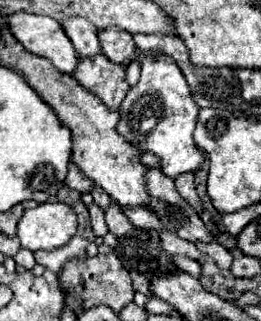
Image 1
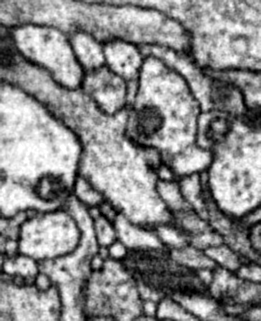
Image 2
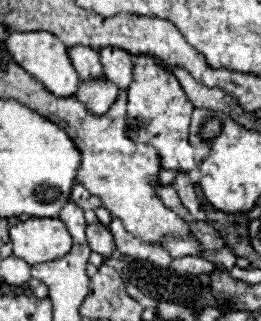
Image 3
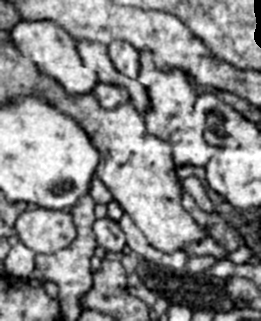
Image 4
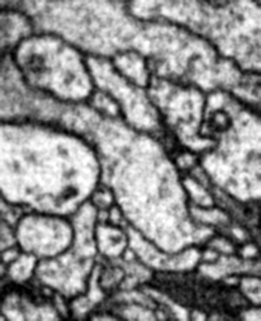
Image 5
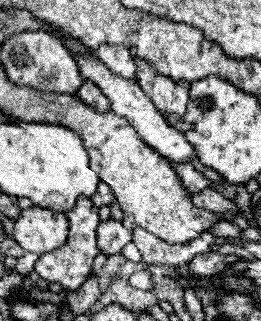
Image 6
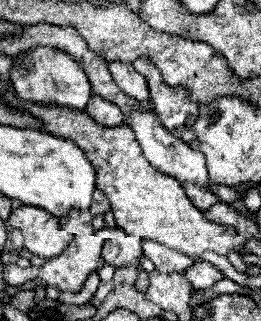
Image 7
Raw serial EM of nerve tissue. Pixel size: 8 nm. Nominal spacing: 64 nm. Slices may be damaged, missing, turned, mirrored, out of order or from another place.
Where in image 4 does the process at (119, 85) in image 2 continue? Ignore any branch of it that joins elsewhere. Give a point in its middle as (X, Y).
(110, 98)

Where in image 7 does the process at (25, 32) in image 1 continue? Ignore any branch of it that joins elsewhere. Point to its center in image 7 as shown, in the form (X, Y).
(48, 77)

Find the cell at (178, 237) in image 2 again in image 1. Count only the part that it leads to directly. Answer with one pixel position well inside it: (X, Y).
(142, 218)

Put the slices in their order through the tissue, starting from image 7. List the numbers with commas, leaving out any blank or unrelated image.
7, 6, 5, 4, 3, 2, 1

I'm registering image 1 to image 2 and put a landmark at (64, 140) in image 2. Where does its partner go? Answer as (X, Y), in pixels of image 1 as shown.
(62, 131)

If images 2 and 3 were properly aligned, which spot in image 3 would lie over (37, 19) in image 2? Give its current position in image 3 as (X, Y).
(28, 23)

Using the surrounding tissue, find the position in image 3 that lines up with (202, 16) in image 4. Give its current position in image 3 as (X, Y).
(197, 22)

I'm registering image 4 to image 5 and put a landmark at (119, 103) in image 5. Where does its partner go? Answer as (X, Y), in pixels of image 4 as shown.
(125, 101)

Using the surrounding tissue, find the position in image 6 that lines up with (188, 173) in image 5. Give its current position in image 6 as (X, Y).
(176, 159)

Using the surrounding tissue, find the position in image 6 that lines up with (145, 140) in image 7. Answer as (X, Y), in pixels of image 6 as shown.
(139, 127)

